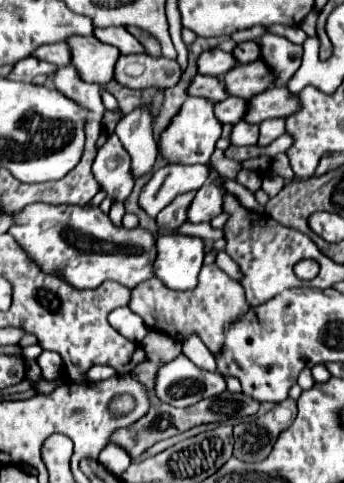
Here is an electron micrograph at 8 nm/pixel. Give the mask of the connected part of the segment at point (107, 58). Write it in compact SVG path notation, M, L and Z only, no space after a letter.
M71 36L65 40L71 50L71 64L85 82L107 84L113 78L117 48L101 44L95 36Z

